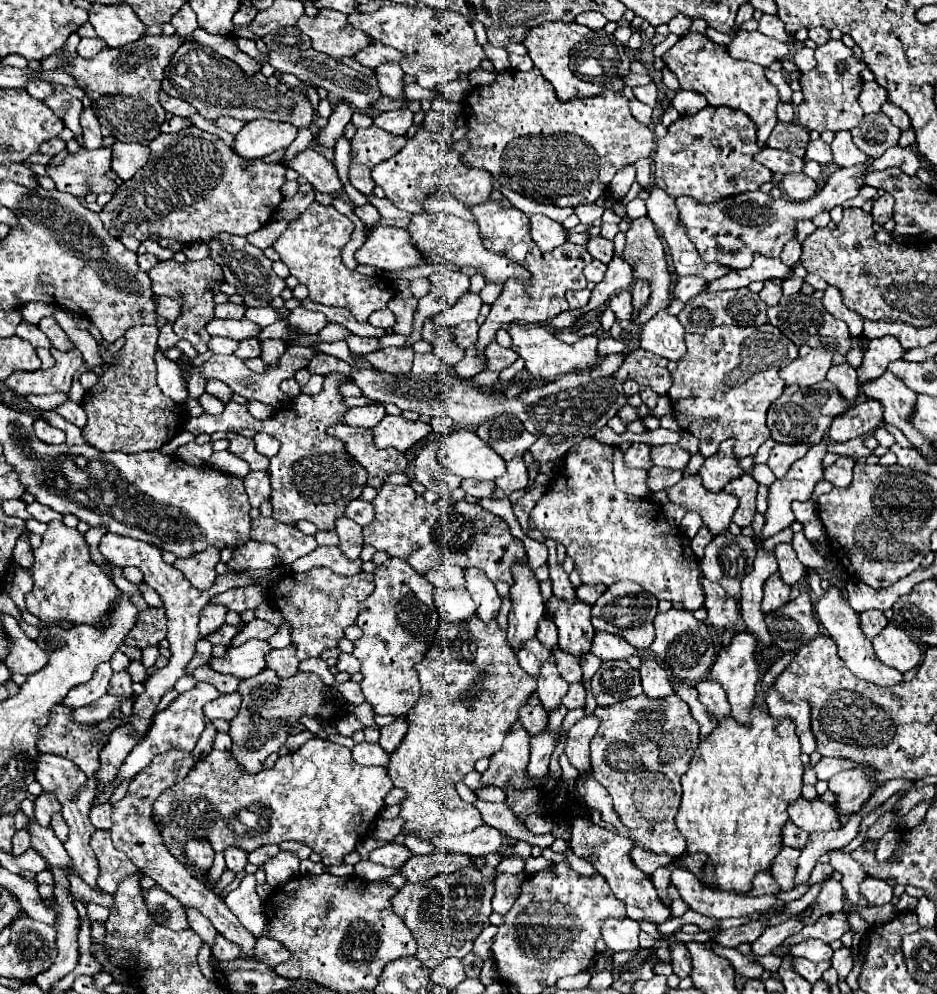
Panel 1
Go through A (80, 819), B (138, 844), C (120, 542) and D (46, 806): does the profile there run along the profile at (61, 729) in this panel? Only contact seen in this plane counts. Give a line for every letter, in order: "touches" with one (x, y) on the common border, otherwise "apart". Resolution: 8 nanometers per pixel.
A: touches (72, 764)
B: apart
C: touches (99, 757)
D: apart

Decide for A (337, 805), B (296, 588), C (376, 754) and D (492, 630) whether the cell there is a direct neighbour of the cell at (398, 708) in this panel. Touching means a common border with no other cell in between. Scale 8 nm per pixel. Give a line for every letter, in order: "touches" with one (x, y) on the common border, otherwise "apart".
A: apart
B: touches (366, 597)
C: apart
D: touches (418, 663)

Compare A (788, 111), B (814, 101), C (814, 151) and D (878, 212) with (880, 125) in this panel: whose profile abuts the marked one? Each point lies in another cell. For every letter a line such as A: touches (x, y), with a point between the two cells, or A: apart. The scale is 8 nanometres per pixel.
A: apart
B: touches (858, 123)
C: apart
D: apart

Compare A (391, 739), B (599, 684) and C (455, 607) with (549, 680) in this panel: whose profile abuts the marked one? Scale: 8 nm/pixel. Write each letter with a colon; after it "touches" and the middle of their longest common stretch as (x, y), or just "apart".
A: apart
B: apart
C: apart

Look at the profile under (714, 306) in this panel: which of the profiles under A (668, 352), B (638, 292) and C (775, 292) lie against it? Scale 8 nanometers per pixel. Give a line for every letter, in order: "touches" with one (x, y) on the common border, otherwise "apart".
A: touches (681, 323)
B: apart
C: touches (762, 299)

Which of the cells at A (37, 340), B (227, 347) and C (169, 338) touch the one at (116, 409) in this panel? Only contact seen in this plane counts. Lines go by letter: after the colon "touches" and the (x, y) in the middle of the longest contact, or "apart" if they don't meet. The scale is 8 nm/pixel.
A: apart
B: apart
C: touches (157, 338)

